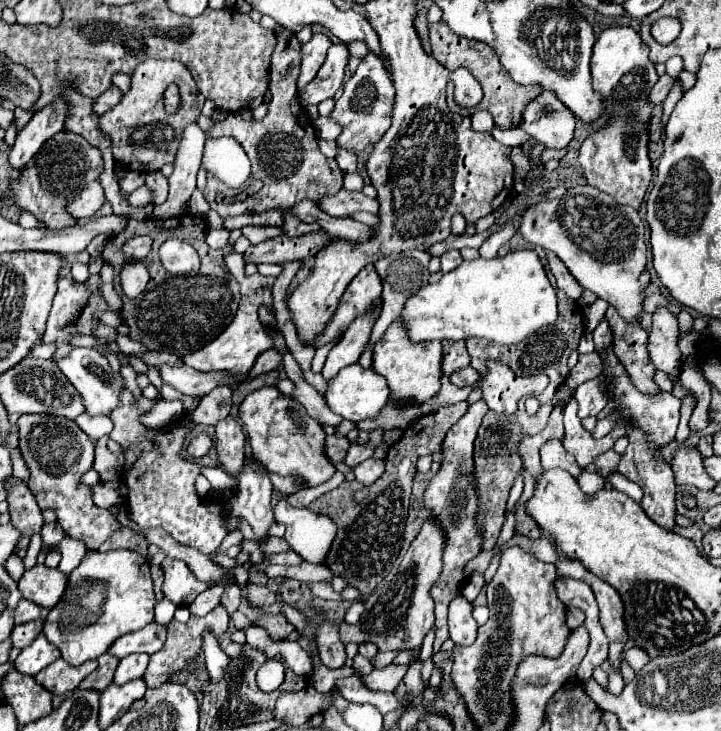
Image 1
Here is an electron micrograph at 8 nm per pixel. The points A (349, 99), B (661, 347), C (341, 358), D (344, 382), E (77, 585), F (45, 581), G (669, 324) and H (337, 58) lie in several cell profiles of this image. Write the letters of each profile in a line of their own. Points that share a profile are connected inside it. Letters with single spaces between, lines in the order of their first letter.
A
B G
C
D
E
F
H

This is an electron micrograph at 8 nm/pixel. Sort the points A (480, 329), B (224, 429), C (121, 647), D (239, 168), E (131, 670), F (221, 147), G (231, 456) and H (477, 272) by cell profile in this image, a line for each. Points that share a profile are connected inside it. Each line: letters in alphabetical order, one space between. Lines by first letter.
A H
B G
C
D F
E

